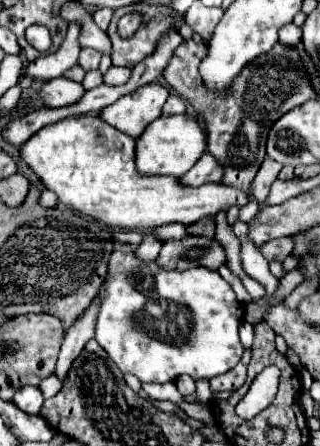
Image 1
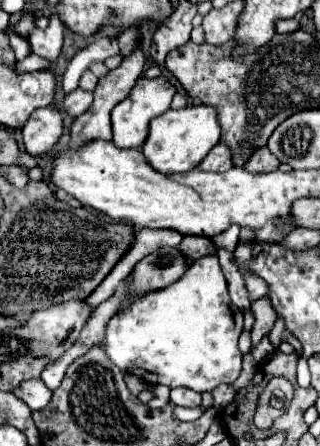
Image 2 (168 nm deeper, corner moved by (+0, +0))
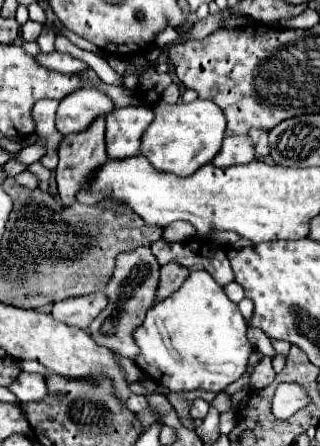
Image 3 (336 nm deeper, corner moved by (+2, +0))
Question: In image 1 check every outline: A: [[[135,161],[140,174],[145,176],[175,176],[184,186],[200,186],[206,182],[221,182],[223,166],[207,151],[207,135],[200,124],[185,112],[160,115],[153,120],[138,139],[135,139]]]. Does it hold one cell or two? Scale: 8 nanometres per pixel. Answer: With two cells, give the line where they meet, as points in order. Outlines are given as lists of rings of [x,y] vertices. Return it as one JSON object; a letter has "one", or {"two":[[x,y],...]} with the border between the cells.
{"A":{"two":[[206,150],[192,165],[179,178]]}}

